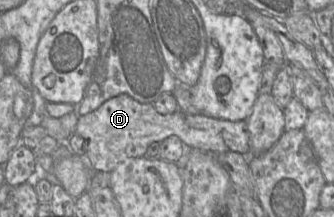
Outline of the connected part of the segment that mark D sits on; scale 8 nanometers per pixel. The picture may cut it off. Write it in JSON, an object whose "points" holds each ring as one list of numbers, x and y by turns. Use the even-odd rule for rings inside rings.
{"points":[[120,94,104,102,96,110,78,117,74,133,84,138,87,143,85,160,92,171,112,172,119,163,128,158,143,157,149,145,161,142,170,136,177,136,187,148,197,148,202,151,220,153,233,151,250,156,249,134,246,121,230,121,204,116,202,114,188,114,181,110,163,115,158,113,153,104,143,104,127,94]]}

